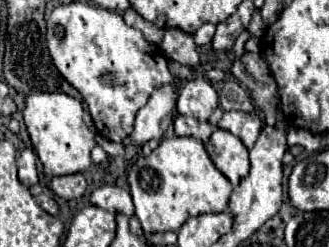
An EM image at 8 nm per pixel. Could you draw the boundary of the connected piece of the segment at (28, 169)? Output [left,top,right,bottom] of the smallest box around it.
[17,149,39,185]

